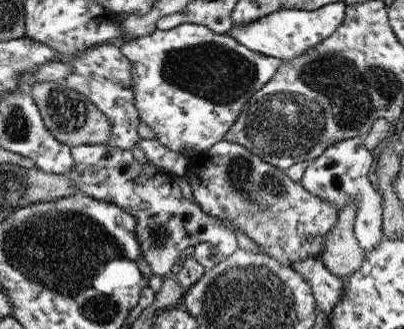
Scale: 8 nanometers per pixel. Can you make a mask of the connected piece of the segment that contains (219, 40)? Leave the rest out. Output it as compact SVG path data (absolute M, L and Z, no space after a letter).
M182 23L180 26L170 28L170 30L160 30L157 28L152 34L148 34L148 36L137 37L129 42L121 41L119 45L121 53L132 62L132 78L134 78L134 83L132 83L132 90L134 90L133 106L139 112L140 122L152 129L155 140L162 146L176 153L182 153L183 155L188 153L202 153L215 146L218 142L225 140L225 135L238 119L240 111L243 110L248 98L257 90L260 90L264 86L264 83L272 78L272 75L276 73L280 65L285 62L284 60L274 58L274 56L266 56L266 54L254 52L254 50L246 48L246 46L240 44L240 42L228 34L218 34L218 32L212 32L212 29L206 28L206 26L194 23Z

